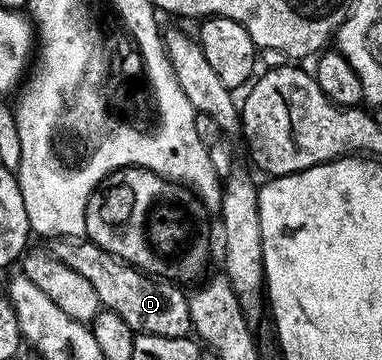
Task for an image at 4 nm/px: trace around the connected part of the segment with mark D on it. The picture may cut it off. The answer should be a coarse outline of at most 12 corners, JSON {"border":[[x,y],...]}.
{"border":[[88,238],[48,251],[137,334],[184,335],[184,287],[154,278]]}

